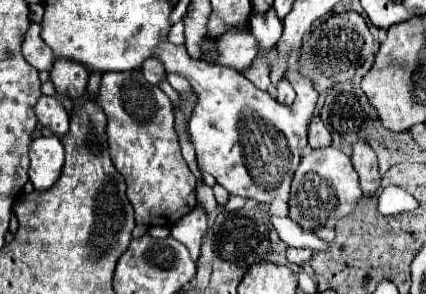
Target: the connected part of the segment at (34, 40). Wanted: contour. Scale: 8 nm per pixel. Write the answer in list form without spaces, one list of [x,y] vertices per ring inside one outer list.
[[[32,24],[26,32],[24,44],[22,44],[22,54],[28,64],[32,64],[36,70],[52,70],[54,64],[54,54],[46,42],[40,38],[40,24]]]

